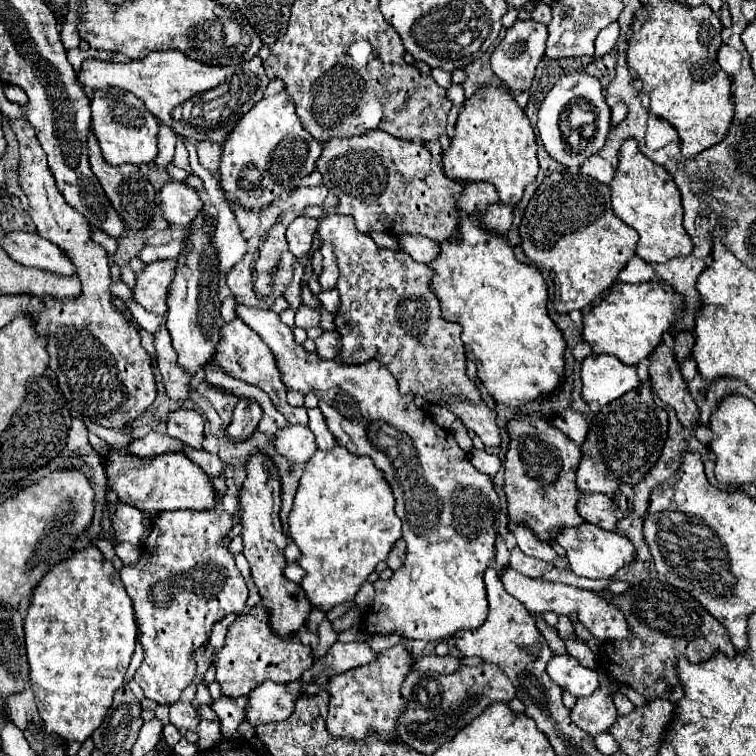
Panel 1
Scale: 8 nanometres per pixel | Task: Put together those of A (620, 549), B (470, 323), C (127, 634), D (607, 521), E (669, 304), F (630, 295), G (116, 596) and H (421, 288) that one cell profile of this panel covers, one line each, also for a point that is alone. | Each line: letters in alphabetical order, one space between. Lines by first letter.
A
B
C G
D
E F
H

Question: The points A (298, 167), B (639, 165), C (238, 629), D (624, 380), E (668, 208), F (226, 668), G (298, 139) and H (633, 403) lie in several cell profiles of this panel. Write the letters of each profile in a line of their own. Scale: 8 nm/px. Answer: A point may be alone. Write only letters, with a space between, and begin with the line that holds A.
A G
B E
C F
D
H

